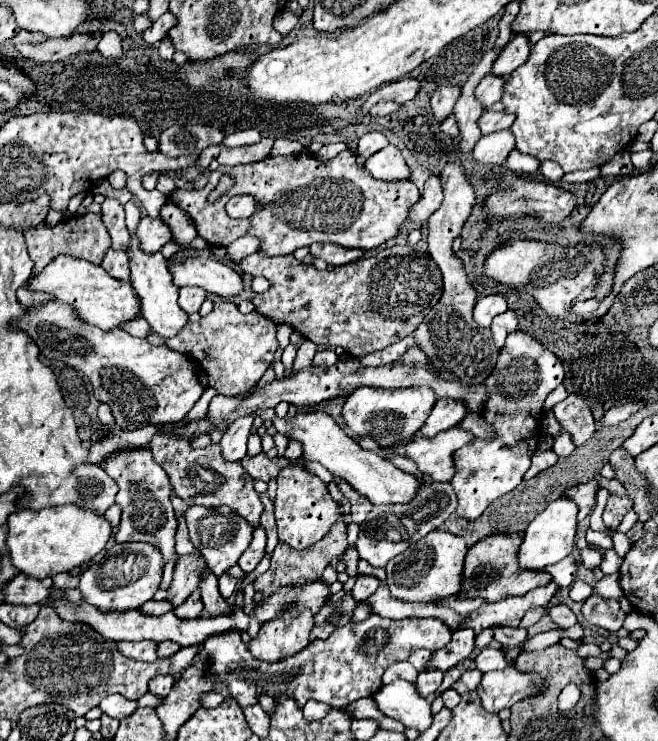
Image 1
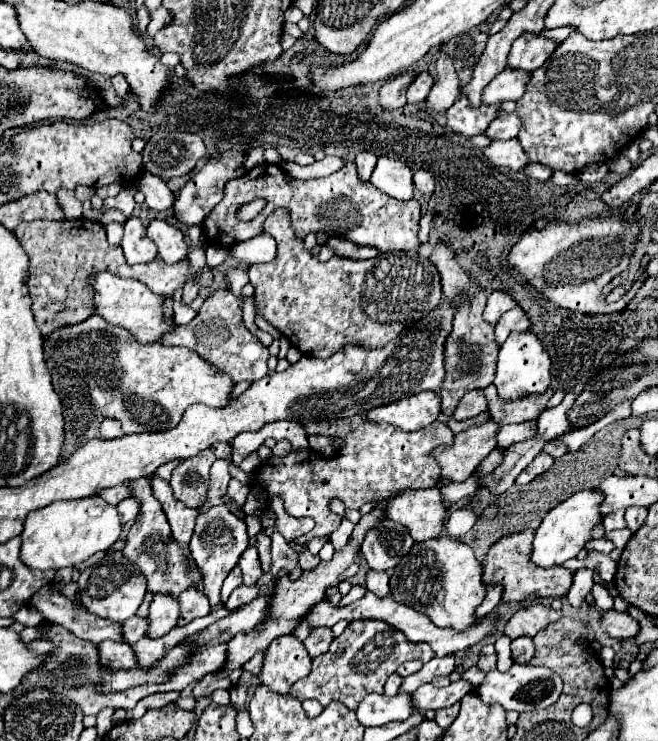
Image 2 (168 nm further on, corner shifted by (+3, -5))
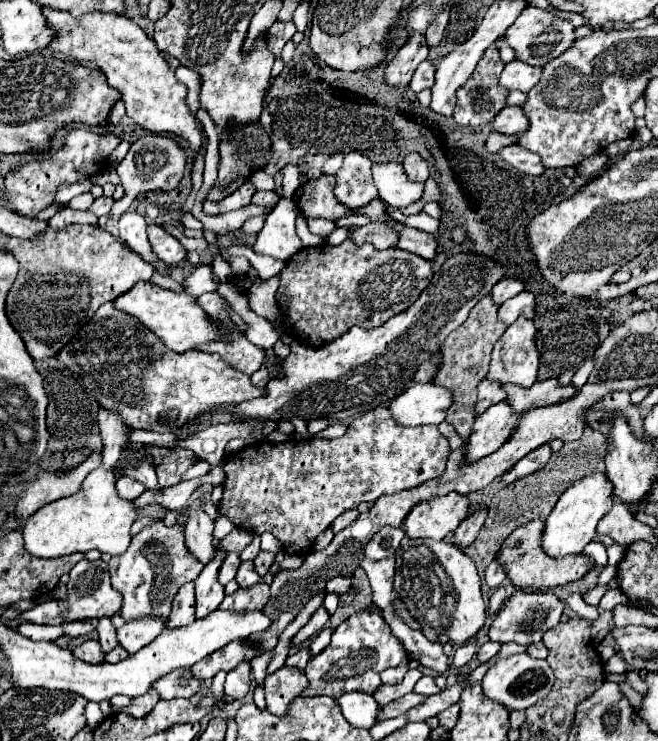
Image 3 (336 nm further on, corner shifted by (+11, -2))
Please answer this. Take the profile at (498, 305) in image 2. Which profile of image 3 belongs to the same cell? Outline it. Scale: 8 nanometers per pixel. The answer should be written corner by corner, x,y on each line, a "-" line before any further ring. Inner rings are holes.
503,278
503,280
493,288
493,294
491,294
491,296
493,296
493,302
503,304
505,300
517,296
517,294
523,292
523,290
525,290
525,286
523,286
521,280
517,280
517,278

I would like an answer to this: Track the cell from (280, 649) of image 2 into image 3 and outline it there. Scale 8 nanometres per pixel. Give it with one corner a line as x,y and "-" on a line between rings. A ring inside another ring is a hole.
287,666
279,668
275,674
265,678
265,698
267,698
267,710
275,716
285,716
289,712
289,706
295,698
301,696
301,692
309,686
307,678
299,670
289,670

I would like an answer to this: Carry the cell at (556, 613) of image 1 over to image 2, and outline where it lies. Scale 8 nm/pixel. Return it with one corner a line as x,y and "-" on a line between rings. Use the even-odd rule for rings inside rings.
531,605
525,609
519,609
505,625
505,635
511,639
517,639
521,635
535,637
545,625
555,623
563,617
563,611
553,611
547,605

